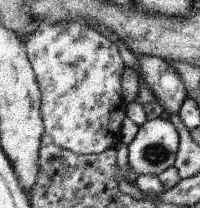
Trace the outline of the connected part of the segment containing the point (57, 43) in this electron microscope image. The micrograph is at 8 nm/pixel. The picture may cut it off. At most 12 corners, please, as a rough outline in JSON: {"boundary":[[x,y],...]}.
{"boundary":[[79,21],[26,45],[53,144],[118,145],[117,45]]}

